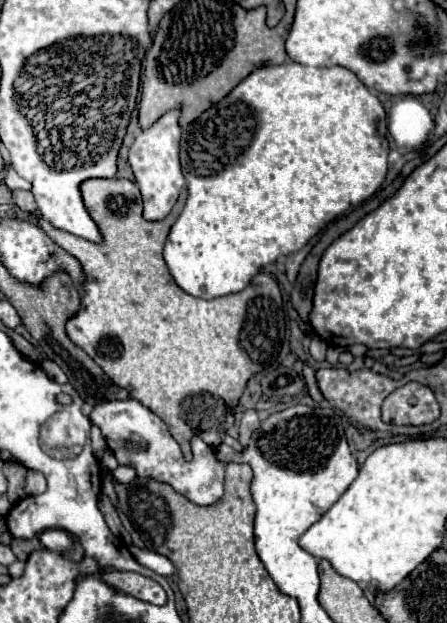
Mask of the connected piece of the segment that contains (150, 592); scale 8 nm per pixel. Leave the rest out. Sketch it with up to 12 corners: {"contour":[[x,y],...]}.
{"contour":[[106,571],[118,591],[154,605],[166,603],[166,591],[138,573]]}

